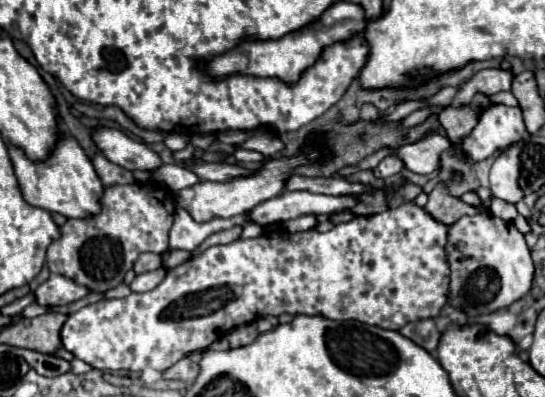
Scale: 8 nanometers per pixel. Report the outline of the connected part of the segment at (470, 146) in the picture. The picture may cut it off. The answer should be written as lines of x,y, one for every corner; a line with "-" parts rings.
494,104
482,110
478,126
462,142
464,154
472,160
486,160
498,150
506,150
510,144
518,142
526,132
522,110
504,104

